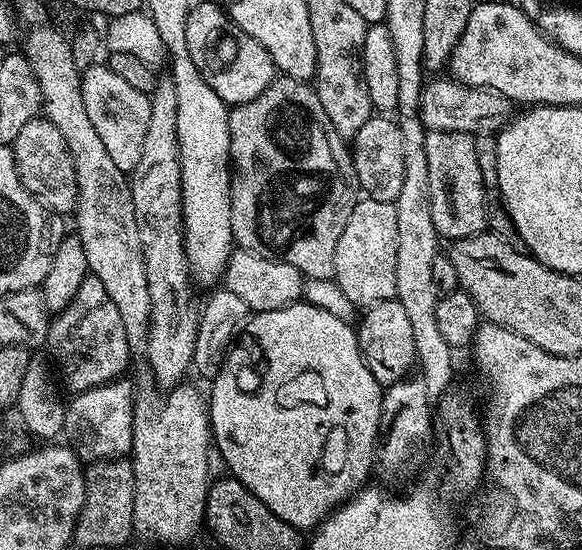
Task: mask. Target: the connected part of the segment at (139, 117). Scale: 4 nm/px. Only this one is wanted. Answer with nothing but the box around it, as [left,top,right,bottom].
[83,78,150,173]

